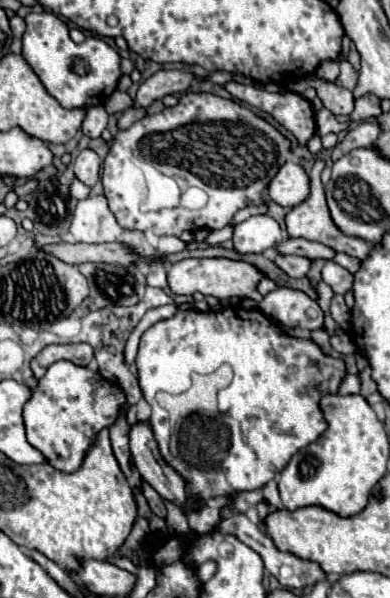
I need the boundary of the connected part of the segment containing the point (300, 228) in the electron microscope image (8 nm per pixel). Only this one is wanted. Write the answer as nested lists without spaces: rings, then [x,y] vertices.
[[[316,159],[314,161],[314,167],[310,171],[310,197],[306,201],[302,201],[300,205],[296,205],[288,215],[286,215],[286,225],[288,225],[288,237],[304,237],[304,239],[310,239],[310,241],[318,241],[322,245],[328,245],[330,249],[336,249],[336,251],[342,251],[350,257],[356,257],[356,259],[364,259],[370,251],[370,245],[364,241],[364,239],[358,239],[358,237],[348,237],[344,233],[340,233],[340,229],[334,225],[332,217],[330,217],[330,211],[328,211],[328,205],[326,205],[326,197],[324,197],[324,187],[320,183],[320,173],[322,169],[326,167],[326,163],[322,159]]]

